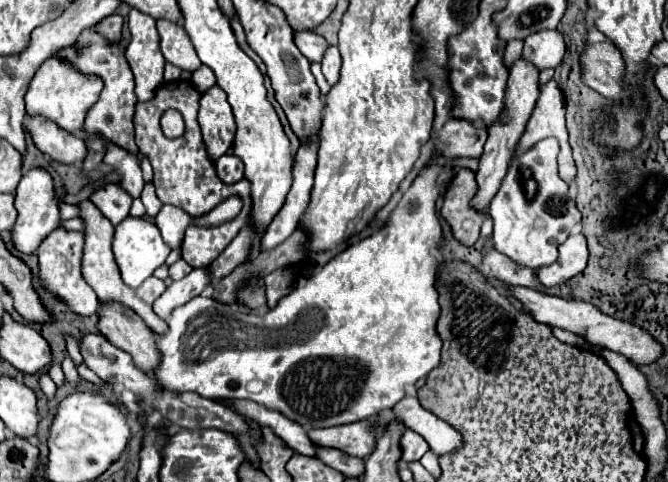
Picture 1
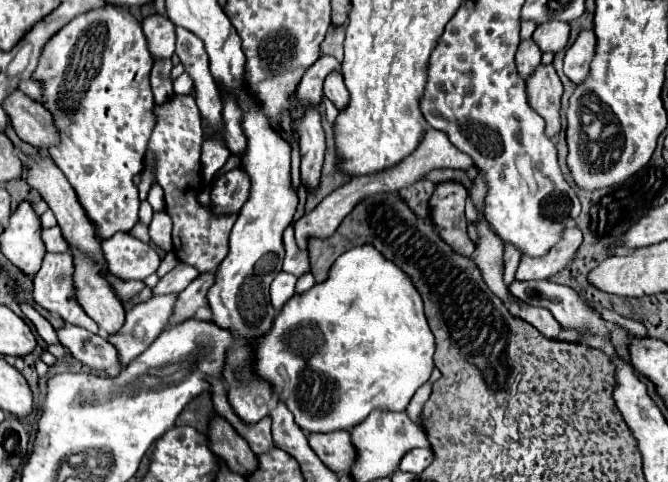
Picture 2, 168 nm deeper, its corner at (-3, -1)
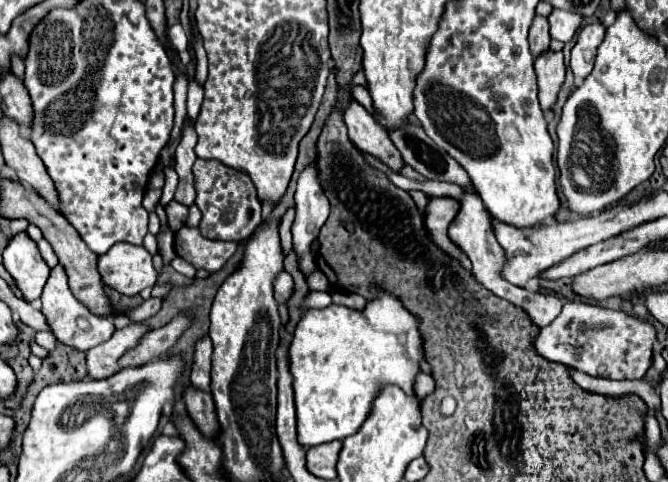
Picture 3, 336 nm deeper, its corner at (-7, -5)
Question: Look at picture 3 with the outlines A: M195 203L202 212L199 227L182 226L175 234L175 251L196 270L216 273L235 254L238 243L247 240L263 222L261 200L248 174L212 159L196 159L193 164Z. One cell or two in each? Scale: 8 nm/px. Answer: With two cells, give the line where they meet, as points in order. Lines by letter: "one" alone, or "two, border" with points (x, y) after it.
A: two, border (199, 227), (199, 231), (206, 237), (232, 240), (237, 243)

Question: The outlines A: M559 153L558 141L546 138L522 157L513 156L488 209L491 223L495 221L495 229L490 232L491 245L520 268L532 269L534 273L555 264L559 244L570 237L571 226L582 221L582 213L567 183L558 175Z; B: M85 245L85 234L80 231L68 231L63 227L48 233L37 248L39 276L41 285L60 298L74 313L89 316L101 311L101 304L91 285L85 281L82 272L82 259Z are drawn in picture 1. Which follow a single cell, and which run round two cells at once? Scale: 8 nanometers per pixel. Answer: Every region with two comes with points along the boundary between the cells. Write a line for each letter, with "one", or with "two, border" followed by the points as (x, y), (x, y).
A: one
B: one

